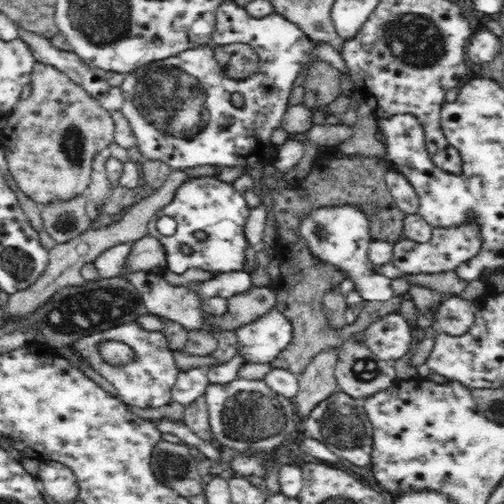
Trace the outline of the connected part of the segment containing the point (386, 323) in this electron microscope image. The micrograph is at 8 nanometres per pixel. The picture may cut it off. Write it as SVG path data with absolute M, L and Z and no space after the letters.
M397 312L380 317L364 330L364 344L380 360L395 362L402 358L412 344L412 327Z

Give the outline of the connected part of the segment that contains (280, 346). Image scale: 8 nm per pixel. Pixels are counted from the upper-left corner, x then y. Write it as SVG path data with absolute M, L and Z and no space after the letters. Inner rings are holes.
M272 308L268 314L261 316L258 320L236 328L234 333L238 337L238 352L236 353L244 355L245 364L271 364L276 359L276 356L280 354L280 351L284 350L284 347L288 346L288 343L292 341L293 326L288 318L275 308Z

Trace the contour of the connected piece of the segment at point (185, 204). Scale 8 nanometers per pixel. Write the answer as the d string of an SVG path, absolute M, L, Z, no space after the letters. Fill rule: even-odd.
M214 176L189 177L180 184L170 204L158 210L149 221L148 233L159 240L166 252L168 270L174 274L184 274L188 268L200 268L212 274L240 273L246 268L246 248L244 226L250 213L242 193L232 187L232 183L222 182ZM163 216L172 217L178 227L171 236L164 236L157 230L157 222ZM181 244L192 248L189 255L180 250Z

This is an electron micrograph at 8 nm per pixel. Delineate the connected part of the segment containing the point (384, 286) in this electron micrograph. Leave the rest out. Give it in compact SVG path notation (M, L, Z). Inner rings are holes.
M342 205L316 210L304 222L300 233L320 259L346 272L347 278L354 282L356 291L363 300L384 302L394 298L395 291L392 290L391 280L376 273L373 269L375 265L369 261L367 252L372 241L369 220L359 209L352 205ZM318 232L322 232L322 236L318 236Z

